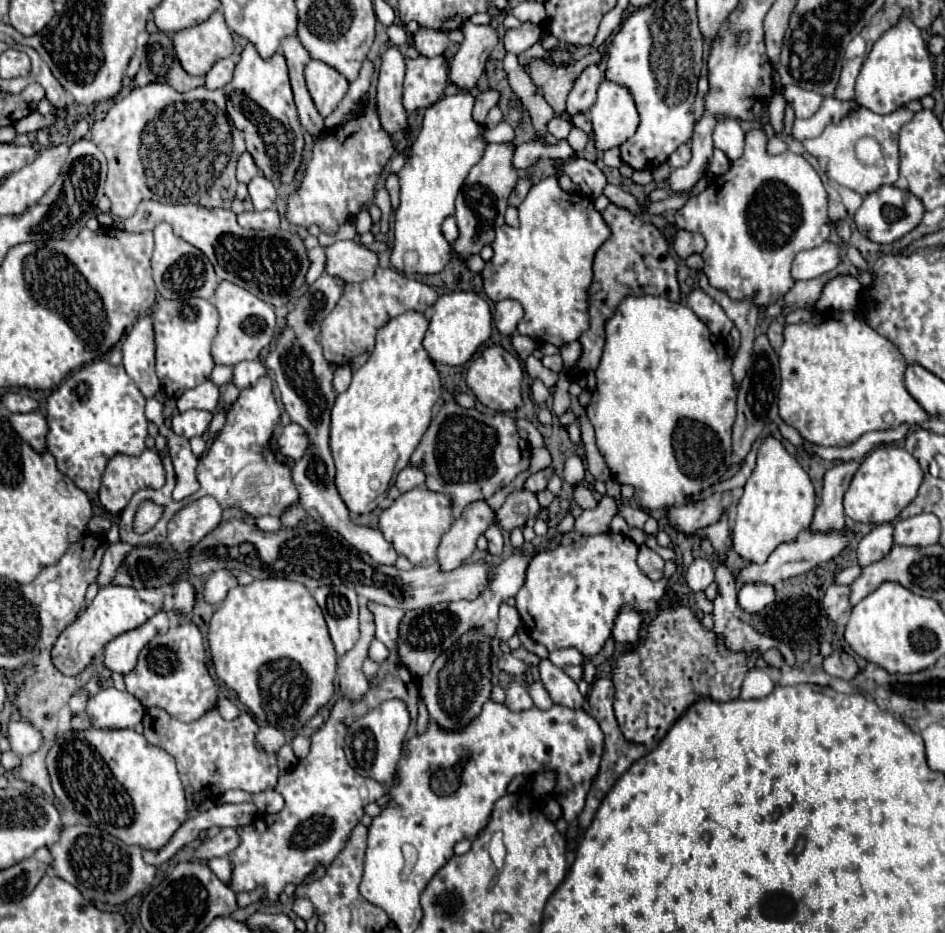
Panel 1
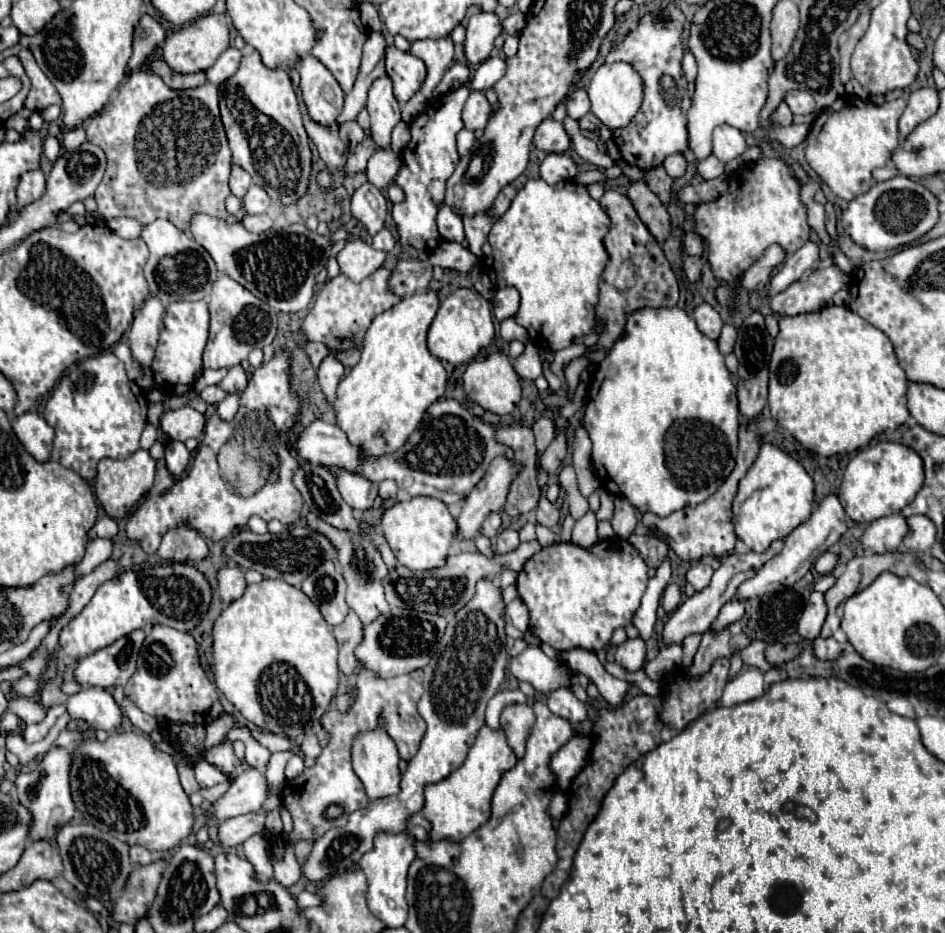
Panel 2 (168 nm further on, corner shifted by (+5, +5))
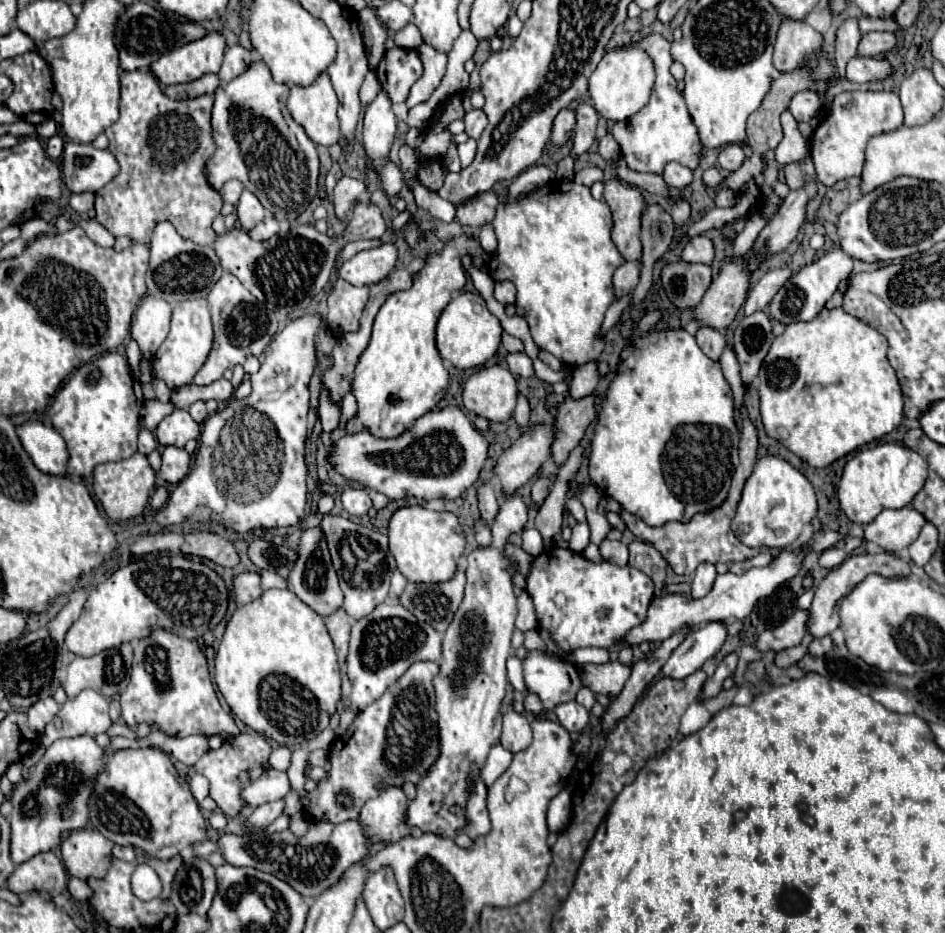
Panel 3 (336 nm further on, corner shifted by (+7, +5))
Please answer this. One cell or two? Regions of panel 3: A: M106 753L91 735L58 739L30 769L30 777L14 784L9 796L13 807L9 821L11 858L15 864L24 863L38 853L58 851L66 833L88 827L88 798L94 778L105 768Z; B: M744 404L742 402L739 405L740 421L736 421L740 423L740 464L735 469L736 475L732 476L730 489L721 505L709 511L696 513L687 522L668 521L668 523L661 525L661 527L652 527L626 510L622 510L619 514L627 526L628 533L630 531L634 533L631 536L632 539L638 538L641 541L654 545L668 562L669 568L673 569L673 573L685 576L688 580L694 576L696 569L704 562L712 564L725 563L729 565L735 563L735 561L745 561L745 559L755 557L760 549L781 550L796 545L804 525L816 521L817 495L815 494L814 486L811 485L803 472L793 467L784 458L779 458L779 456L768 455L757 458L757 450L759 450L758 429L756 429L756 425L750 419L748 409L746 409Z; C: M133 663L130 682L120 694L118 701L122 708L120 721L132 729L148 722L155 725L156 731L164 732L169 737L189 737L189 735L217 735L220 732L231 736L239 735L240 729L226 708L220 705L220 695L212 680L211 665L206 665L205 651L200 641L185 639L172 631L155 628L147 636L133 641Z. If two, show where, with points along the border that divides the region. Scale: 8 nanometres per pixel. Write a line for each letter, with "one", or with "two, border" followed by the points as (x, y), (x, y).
A: one
B: two, border (757, 458), (741, 488), (730, 527), (745, 544), (759, 549)
C: one

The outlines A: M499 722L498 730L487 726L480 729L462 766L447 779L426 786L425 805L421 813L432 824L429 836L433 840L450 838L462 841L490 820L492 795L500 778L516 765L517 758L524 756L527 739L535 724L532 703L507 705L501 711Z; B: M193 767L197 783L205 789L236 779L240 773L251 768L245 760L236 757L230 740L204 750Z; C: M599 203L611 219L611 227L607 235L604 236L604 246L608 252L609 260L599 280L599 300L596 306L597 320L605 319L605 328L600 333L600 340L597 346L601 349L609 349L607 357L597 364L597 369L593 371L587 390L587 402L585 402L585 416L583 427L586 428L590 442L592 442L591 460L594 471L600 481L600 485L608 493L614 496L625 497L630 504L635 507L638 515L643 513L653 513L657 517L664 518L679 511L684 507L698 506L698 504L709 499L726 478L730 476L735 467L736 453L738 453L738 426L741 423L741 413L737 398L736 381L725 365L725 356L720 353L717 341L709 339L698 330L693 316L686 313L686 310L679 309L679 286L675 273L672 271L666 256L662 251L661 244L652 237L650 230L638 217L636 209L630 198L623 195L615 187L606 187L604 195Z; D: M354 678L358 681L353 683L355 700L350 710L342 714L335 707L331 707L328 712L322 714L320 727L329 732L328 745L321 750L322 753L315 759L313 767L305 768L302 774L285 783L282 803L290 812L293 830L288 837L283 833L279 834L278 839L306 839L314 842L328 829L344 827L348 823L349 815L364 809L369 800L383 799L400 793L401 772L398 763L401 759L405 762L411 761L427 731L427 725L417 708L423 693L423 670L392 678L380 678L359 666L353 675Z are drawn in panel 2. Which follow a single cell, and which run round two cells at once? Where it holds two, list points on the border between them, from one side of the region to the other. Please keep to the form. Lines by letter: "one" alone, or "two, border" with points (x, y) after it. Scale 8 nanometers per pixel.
A: two, border (500, 727), (505, 735), (507, 745), (516, 758)
B: two, border (201, 756), (217, 766), (229, 779)
C: two, border (676, 306), (658, 308), (643, 306), (635, 309), (626, 318), (622, 334), (610, 349)
D: two, border (400, 759), (393, 741), (381, 728), (362, 731), (354, 739), (351, 765), (369, 799)

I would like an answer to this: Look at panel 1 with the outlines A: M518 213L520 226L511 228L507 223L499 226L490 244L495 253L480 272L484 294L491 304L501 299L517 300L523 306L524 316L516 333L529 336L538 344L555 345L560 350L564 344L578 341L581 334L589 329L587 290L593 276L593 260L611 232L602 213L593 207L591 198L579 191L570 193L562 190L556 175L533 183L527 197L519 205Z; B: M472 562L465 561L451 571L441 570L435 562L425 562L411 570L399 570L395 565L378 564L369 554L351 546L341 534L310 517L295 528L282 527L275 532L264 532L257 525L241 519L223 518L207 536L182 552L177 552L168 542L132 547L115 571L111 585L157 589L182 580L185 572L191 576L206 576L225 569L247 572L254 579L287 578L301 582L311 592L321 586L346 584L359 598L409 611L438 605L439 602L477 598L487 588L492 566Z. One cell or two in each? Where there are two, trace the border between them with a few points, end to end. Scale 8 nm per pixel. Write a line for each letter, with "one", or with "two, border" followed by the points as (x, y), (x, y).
A: one
B: one

